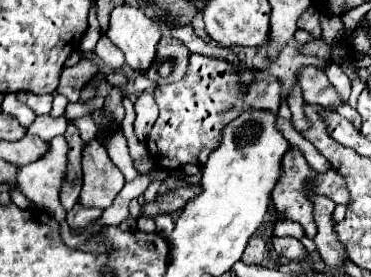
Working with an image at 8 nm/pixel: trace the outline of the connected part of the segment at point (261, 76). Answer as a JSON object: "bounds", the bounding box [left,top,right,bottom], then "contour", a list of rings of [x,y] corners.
{"bounds":[147,54,281,170],"contour":[[[191,54],[189,70],[181,82],[155,88],[155,102],[159,106],[159,118],[147,138],[147,150],[151,160],[159,168],[179,170],[185,164],[201,166],[207,154],[219,144],[219,130],[237,118],[245,108],[275,110],[281,98],[281,80],[267,70],[253,70],[255,84],[247,92],[239,92],[239,80],[235,80],[235,66],[221,58],[209,58],[203,54]]]}

